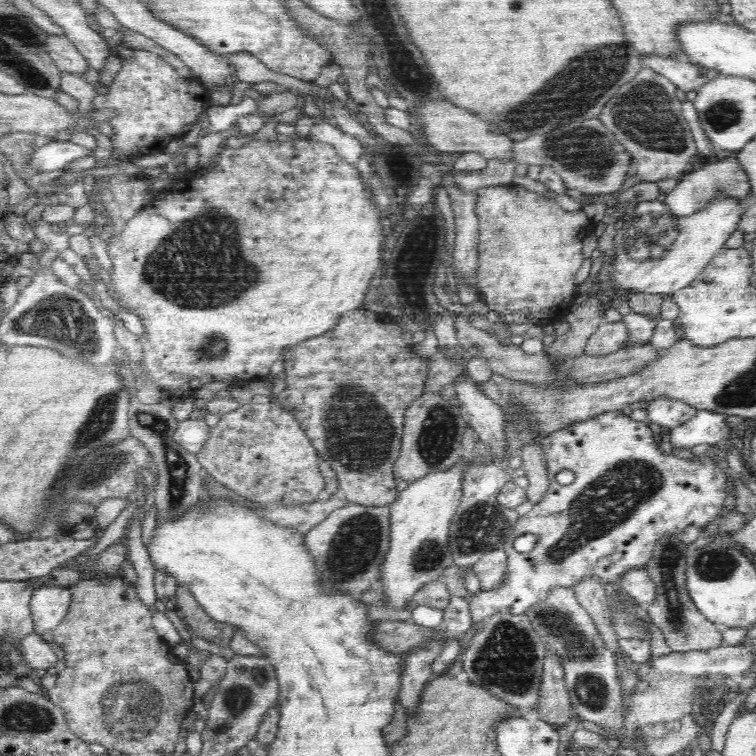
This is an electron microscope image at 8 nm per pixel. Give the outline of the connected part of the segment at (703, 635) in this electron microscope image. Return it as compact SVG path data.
M670 535L656 542L652 558L644 569L655 583L657 596L652 605L646 606L650 621L664 634L666 643L672 651L690 653L706 651L724 644L719 626L704 617L690 599L687 589L687 551L688 544L682 543L681 535Z

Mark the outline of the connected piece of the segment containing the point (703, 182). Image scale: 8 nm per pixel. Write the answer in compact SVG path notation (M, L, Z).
M724 158L710 163L700 163L679 180L678 186L666 194L665 203L674 216L687 217L704 210L718 196L744 198L751 192L747 173L741 169L737 158Z

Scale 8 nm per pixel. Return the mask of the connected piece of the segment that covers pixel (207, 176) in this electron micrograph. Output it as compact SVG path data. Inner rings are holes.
M290 139L287 142L250 141L236 149L225 146L212 166L199 171L196 169L188 171L184 178L174 180L163 194L144 206L130 222L126 222L124 230L115 231L117 235L110 236L106 242L107 253L114 268L114 272L109 272L108 292L110 296L116 298L116 302L124 304L130 312L134 312L142 320L146 332L146 338L137 338L140 340L139 344L142 344L143 372L161 388L166 399L176 397L177 400L191 400L194 392L208 382L224 382L230 385L230 388L247 387L258 383L267 377L272 364L279 359L286 347L332 330L338 324L342 313L363 306L370 280L382 266L381 249L385 239L380 222L382 214L385 214L384 209L376 204L355 165L344 161L332 144ZM180 292L190 292L190 306L184 302L184 296L174 296L172 302L172 294Z

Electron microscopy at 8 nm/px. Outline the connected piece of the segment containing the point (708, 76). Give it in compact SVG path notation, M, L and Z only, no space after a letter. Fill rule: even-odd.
M642 56L642 66L655 70L665 76L674 87L682 92L698 91L706 82L718 76L718 69L708 69L688 60L660 58L659 56Z

